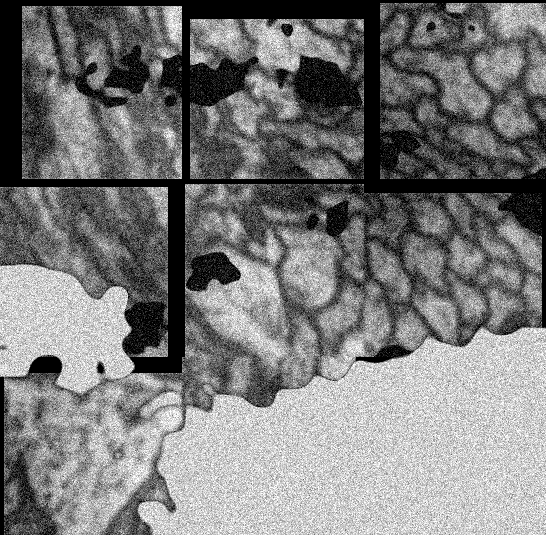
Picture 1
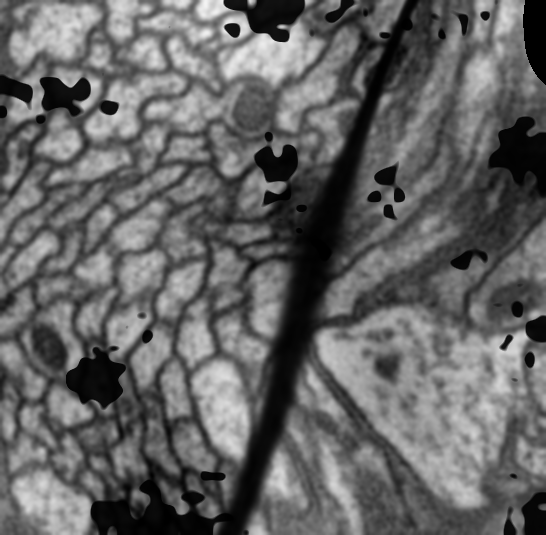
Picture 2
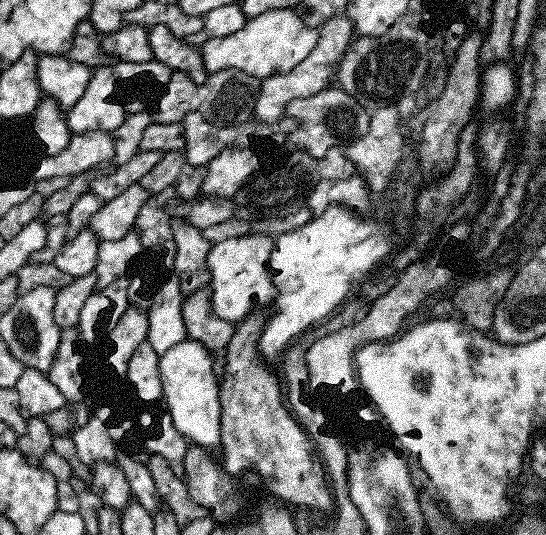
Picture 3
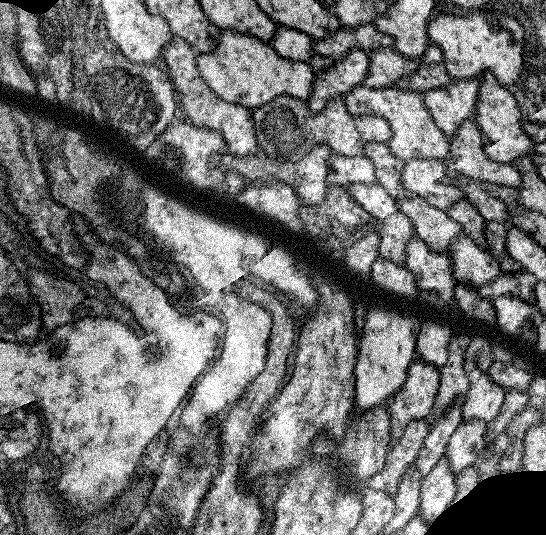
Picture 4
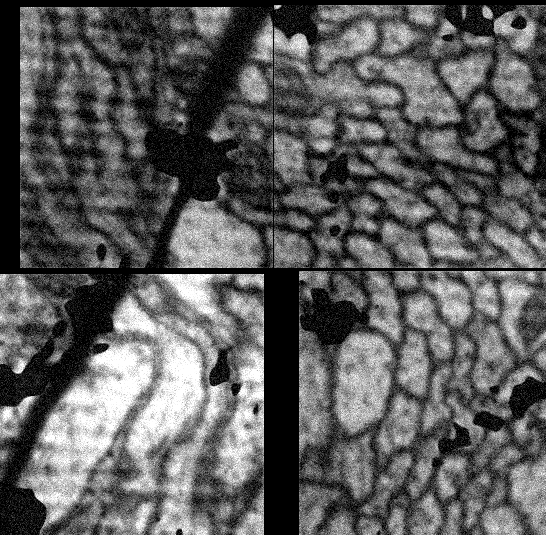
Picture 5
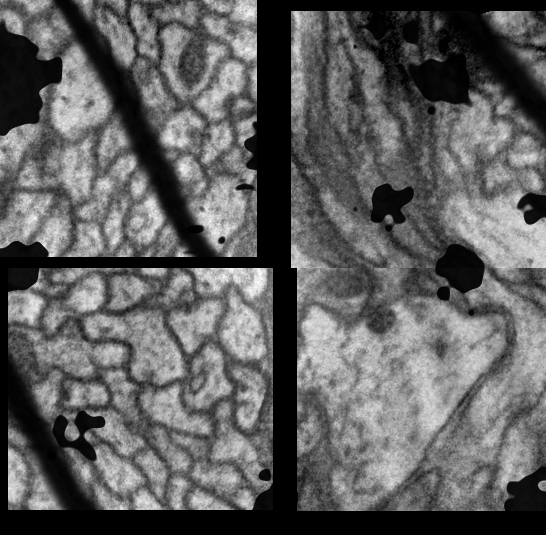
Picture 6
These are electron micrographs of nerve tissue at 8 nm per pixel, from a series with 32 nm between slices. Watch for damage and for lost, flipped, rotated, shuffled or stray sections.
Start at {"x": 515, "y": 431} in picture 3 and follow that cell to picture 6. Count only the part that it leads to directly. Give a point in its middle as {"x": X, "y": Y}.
{"x": 391, "y": 381}

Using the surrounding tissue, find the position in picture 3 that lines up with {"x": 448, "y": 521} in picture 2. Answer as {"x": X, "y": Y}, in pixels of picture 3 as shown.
{"x": 466, "y": 528}

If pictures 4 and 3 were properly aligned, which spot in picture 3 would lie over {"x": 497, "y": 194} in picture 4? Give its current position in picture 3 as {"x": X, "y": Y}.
{"x": 57, "y": 185}

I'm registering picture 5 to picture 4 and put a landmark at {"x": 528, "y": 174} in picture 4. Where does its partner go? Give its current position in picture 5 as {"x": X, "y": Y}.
{"x": 508, "y": 165}

